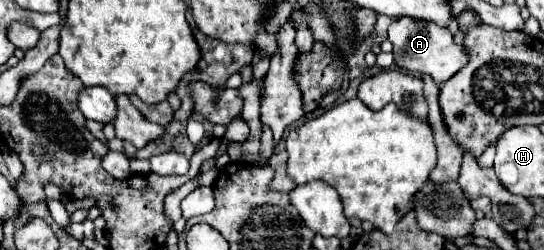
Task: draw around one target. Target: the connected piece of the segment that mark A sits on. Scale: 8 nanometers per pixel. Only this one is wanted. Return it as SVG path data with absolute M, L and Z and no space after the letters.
M398 17L388 27L388 39L394 45L394 63L400 69L430 75L438 83L444 83L448 77L452 77L452 73L456 73L468 63L464 47L454 45L452 33L428 21L412 21L410 17Z

